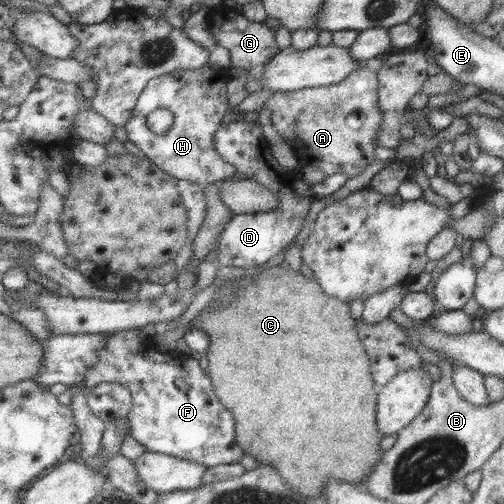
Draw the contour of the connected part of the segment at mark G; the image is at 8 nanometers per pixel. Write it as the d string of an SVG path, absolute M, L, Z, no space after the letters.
M222 4L209 7L206 27L207 32L213 35L215 44L227 49L230 67L233 68L257 69L280 50L276 46L273 29L268 29L264 22L249 22L240 12L229 11Z

